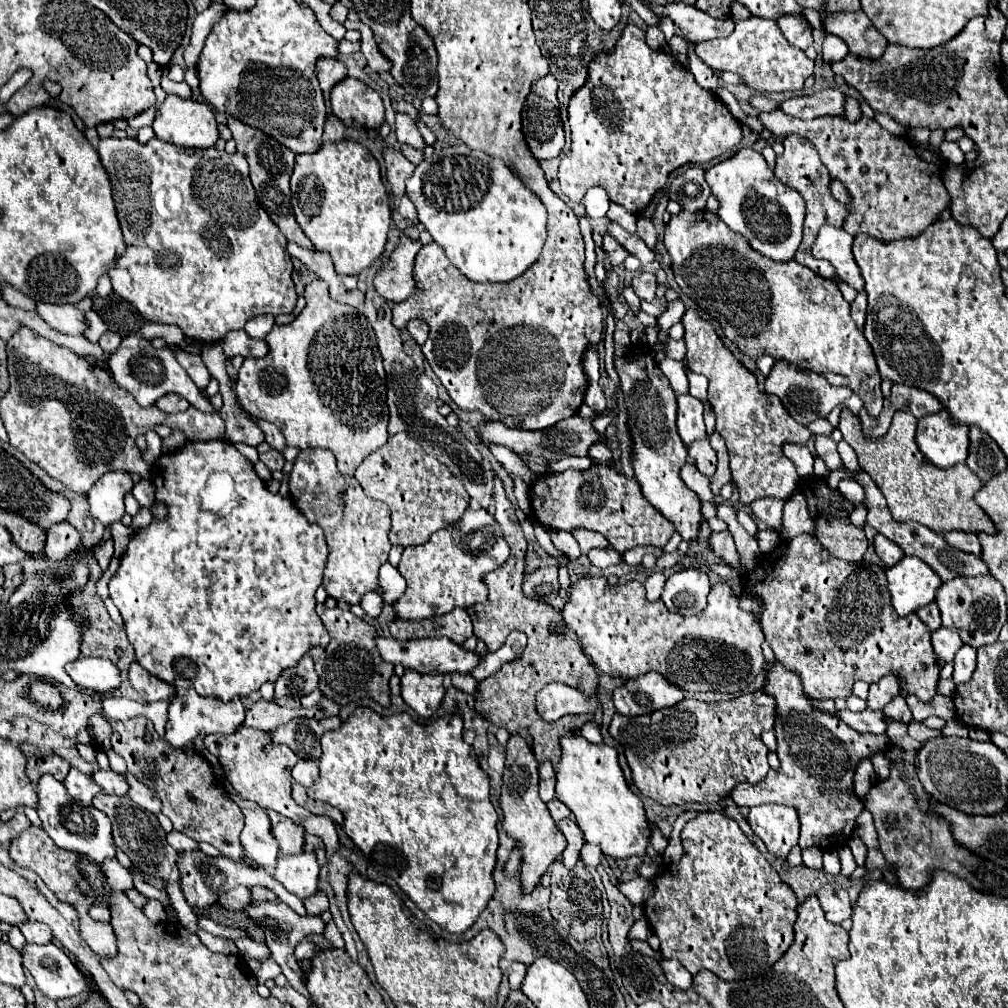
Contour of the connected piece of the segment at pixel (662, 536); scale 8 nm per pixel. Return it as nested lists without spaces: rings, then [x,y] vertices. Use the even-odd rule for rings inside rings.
[[[593,463],[585,471],[567,469],[559,475],[539,475],[529,489],[535,519],[549,531],[591,529],[609,539],[615,551],[625,553],[637,545],[663,547],[675,533],[673,525],[643,499],[635,479],[627,479],[613,467]]]

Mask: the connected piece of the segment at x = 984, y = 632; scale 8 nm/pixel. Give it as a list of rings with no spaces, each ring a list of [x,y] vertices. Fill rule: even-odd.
[[[977,575],[977,577],[957,577],[949,583],[943,583],[937,589],[935,603],[941,609],[943,627],[953,629],[961,635],[963,643],[979,649],[997,641],[1001,627],[1007,621],[1005,607],[1005,591],[1001,583],[993,575]]]

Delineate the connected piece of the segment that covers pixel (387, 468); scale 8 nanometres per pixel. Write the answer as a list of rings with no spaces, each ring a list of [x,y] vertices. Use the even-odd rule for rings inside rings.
[[[405,433],[391,437],[387,445],[373,451],[357,467],[353,477],[359,481],[365,495],[389,505],[391,545],[409,547],[425,543],[431,537],[431,533],[457,523],[457,519],[465,513],[469,503],[469,495],[463,483],[441,461],[421,451],[421,447]]]

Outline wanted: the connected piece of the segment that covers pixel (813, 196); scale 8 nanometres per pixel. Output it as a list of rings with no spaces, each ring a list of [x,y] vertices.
[[[791,135],[785,139],[785,153],[781,157],[777,157],[777,167],[775,167],[775,177],[795,189],[803,199],[805,199],[805,207],[807,207],[807,213],[805,213],[805,227],[803,227],[803,241],[801,241],[801,247],[795,255],[795,261],[809,267],[811,271],[815,271],[817,275],[825,277],[825,279],[835,279],[835,273],[833,273],[833,265],[829,265],[829,261],[817,261],[813,255],[811,255],[811,245],[817,237],[817,231],[821,225],[825,225],[827,221],[843,221],[845,215],[849,215],[849,209],[845,205],[841,205],[829,191],[829,183],[833,181],[827,167],[821,163],[819,155],[817,155],[817,149],[809,143],[809,139],[805,137],[797,137],[797,135]]]

